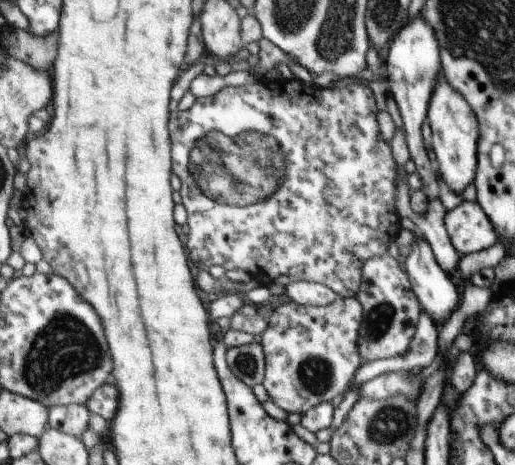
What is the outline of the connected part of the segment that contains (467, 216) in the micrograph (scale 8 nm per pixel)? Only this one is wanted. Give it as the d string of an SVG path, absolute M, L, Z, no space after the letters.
M463 200L460 206L445 213L443 224L451 244L460 254L491 249L498 242L497 233L478 202Z

